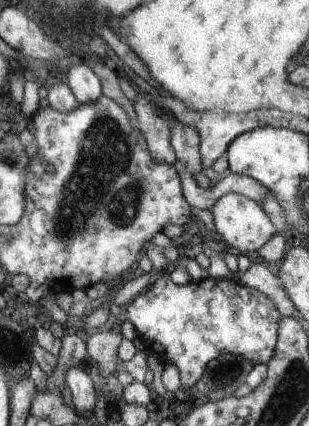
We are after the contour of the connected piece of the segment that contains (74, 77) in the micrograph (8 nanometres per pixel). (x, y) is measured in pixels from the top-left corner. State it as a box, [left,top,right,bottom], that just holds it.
[67,63,102,104]

